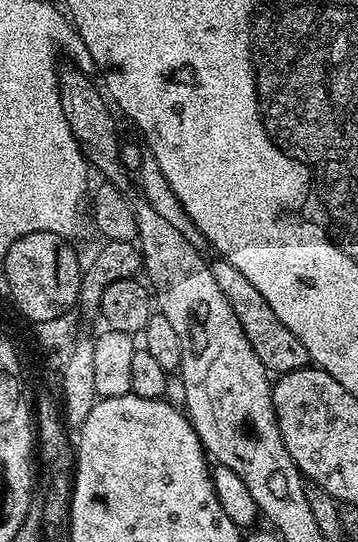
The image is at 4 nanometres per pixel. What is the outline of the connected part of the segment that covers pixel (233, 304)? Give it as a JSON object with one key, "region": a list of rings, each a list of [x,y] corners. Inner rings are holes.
{"region":[[[216,258],[216,261],[213,259],[210,267],[214,274],[214,282],[222,286],[222,294],[226,294],[226,302],[230,302],[230,310],[234,310],[234,315],[238,317],[242,334],[246,334],[246,342],[250,342],[254,354],[258,354],[258,362],[262,362],[266,371],[269,374],[283,374],[309,367],[306,346],[302,346],[302,342],[298,342],[298,338],[290,334],[290,330],[286,330],[282,322],[278,322],[274,310],[270,310],[266,298],[262,298],[262,294],[254,290],[250,278],[244,277],[242,270],[238,270],[238,266],[223,258]]]}

